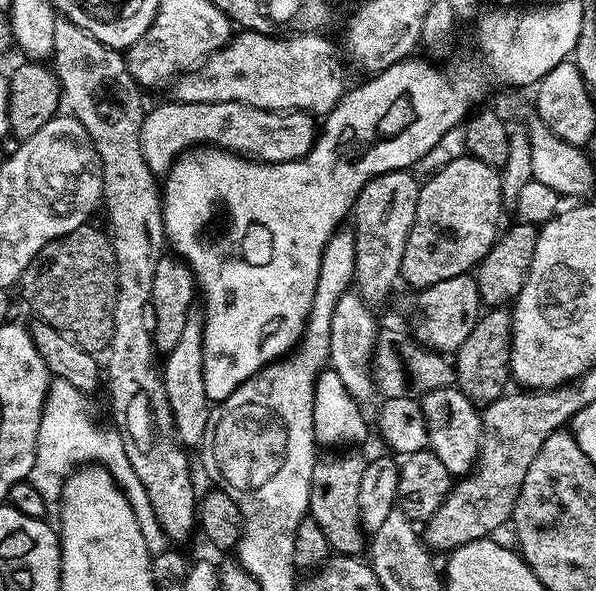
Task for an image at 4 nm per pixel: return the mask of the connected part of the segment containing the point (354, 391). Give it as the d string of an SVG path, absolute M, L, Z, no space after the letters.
M350 291L338 299L334 306L333 319L330 322L330 333L327 336L327 359L330 368L341 377L345 389L361 405L367 405L377 395L377 384L373 378L372 363L375 345L378 340L379 324L372 313L372 306L358 292Z

